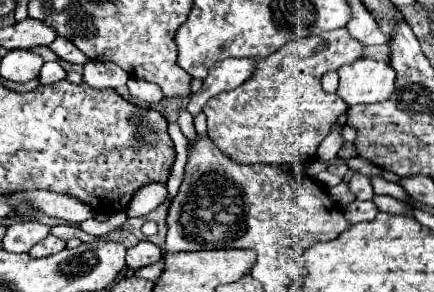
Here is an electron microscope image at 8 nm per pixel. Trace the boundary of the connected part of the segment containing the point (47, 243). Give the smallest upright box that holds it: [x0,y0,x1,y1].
[28,236,66,258]

